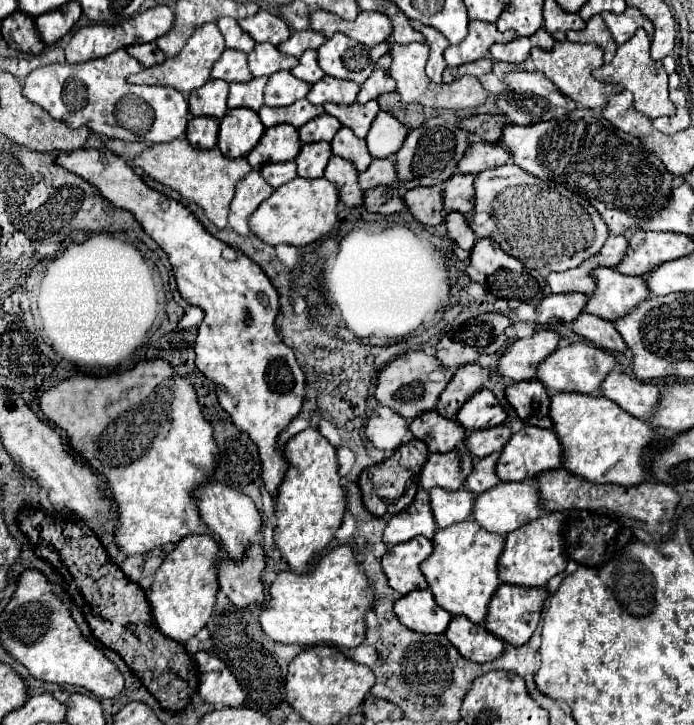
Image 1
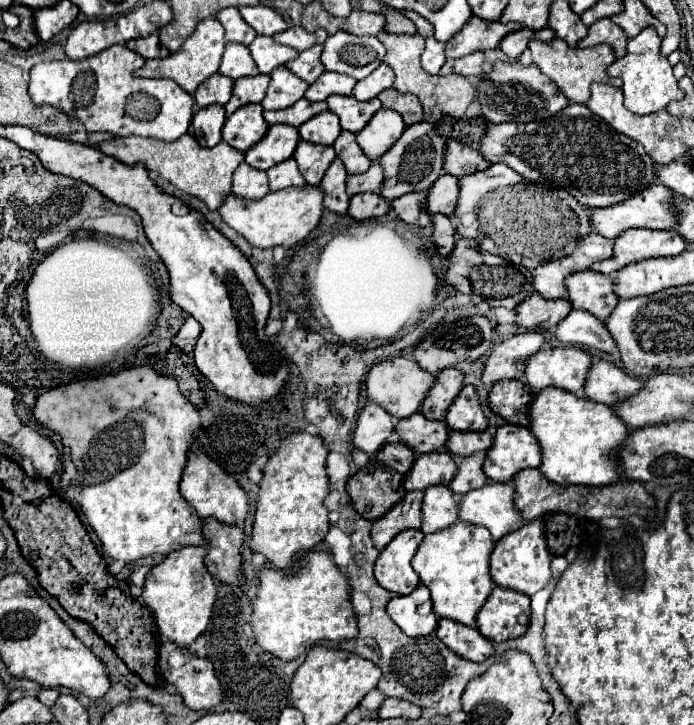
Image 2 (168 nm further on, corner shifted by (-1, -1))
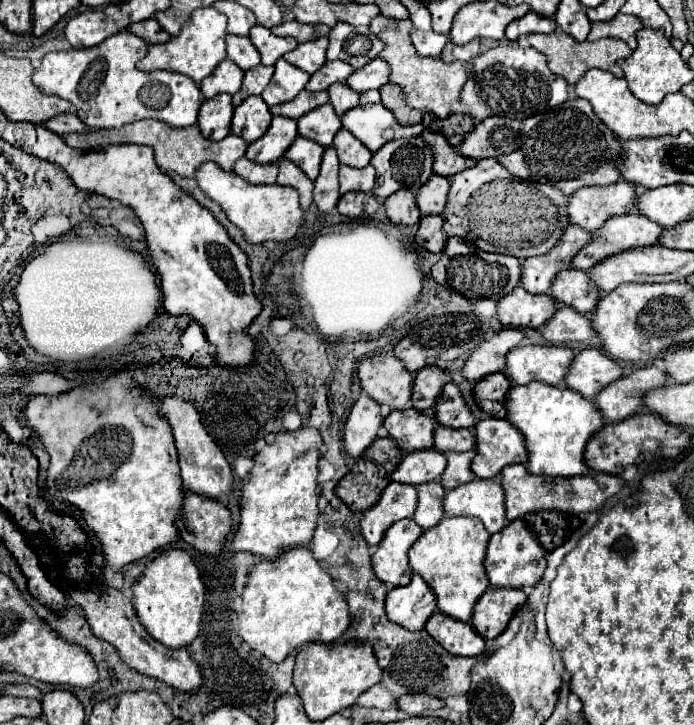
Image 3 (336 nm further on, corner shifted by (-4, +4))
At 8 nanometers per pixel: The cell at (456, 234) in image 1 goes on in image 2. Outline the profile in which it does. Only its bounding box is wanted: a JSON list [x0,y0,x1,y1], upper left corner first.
[432,214,456,256]

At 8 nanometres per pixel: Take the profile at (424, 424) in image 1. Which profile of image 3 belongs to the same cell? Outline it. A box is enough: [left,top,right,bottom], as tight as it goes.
[383,409,435,453]

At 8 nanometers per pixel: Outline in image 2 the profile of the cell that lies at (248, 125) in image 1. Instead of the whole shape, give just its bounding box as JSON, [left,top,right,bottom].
[222,104,268,152]

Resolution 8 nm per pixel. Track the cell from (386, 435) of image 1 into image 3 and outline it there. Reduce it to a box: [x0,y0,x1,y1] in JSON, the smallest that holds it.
[343,393,383,459]

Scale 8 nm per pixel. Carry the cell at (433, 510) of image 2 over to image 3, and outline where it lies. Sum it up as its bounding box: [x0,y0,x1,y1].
[415,481,445,529]

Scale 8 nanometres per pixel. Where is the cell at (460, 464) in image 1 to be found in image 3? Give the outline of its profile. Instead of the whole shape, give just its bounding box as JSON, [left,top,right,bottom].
[391,449,447,485]

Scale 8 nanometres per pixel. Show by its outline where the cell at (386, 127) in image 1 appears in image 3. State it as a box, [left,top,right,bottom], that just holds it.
[341,103,423,153]

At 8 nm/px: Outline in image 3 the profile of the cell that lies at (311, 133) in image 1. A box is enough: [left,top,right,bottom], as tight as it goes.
[297,103,341,147]

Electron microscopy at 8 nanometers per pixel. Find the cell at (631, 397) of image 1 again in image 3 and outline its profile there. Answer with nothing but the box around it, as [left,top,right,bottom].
[565,349,625,399]

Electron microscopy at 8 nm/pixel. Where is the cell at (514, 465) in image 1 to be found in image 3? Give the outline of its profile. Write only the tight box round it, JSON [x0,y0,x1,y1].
[471,419,529,479]

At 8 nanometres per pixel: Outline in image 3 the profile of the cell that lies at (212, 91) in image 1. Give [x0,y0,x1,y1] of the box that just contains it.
[199,59,243,99]

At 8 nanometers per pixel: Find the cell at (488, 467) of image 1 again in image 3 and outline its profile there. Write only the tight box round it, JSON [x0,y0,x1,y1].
[441,451,475,491]

